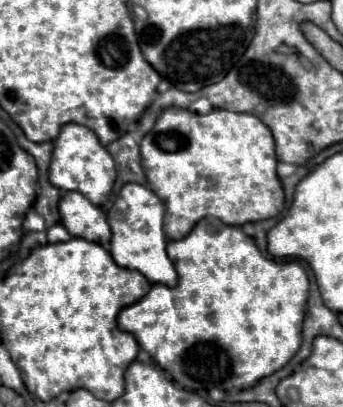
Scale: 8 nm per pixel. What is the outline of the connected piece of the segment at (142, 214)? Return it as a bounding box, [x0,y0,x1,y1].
[108,183,178,287]

